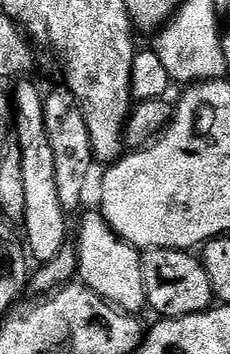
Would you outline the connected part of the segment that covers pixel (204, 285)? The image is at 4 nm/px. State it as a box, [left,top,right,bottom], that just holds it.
[142,248,213,318]

